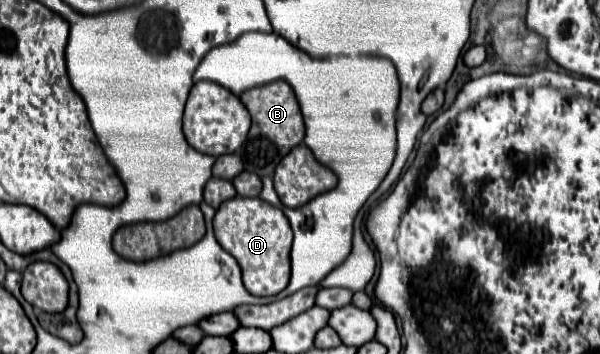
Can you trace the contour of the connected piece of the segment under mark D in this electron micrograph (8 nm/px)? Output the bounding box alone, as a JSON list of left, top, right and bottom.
[213,196,293,296]

